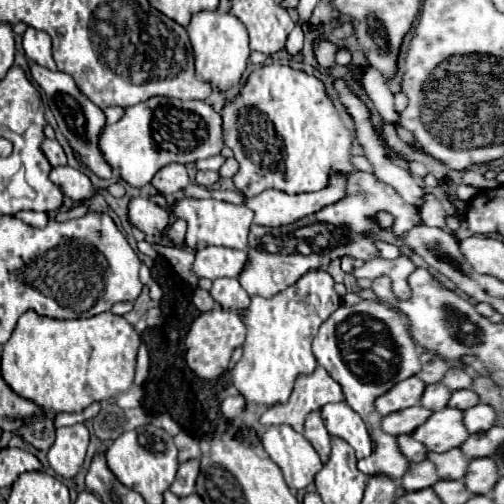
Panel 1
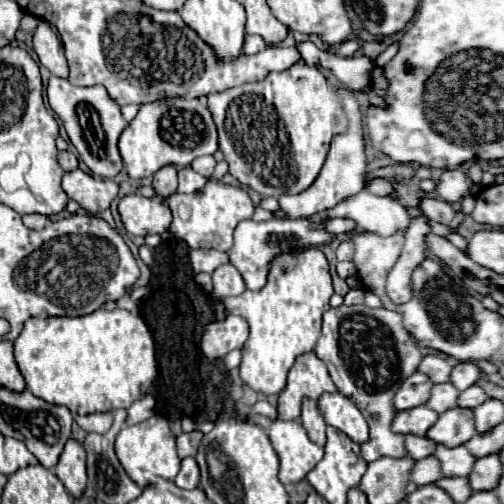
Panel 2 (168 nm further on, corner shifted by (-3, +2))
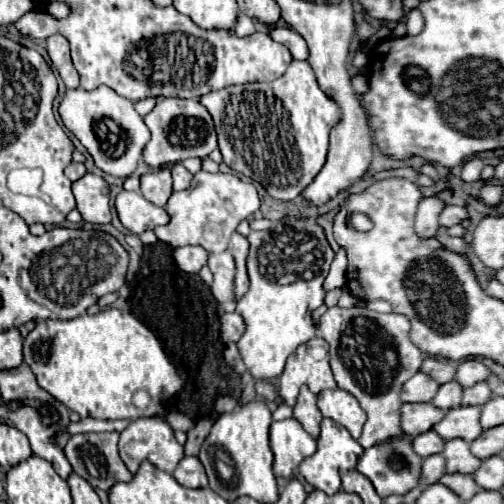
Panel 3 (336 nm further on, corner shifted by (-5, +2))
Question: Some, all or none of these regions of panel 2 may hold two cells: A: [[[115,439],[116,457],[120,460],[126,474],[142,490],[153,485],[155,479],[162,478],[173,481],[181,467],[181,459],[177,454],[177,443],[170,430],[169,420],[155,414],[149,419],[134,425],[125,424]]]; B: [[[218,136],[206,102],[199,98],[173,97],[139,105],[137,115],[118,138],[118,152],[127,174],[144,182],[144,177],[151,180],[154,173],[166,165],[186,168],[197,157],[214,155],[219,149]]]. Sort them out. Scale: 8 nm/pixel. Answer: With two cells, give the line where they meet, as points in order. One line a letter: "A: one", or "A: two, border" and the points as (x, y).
A: one
B: one

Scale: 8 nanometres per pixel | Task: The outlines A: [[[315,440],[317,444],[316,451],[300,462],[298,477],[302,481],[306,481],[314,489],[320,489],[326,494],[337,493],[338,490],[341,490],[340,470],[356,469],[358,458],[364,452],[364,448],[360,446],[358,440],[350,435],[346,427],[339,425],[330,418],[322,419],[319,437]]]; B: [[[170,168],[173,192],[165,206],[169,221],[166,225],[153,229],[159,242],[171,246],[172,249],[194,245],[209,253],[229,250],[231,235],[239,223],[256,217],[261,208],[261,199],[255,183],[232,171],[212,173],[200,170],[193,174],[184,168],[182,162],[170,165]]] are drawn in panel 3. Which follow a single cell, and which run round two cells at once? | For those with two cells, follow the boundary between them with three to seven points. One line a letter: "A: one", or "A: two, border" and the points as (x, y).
A: one
B: two, border (193, 174), (186, 188), (173, 192)

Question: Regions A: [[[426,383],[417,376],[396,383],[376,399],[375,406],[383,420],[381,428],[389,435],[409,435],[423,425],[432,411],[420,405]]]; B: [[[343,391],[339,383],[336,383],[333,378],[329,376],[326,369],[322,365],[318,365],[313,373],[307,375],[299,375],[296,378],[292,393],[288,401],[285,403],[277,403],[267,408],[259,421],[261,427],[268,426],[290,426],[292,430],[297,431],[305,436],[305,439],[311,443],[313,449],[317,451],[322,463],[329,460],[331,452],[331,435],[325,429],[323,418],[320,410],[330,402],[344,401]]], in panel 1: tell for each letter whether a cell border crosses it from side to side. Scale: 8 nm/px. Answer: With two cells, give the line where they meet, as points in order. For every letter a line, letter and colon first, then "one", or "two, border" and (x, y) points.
A: two, border (419, 405), (415, 404), (400, 410), (394, 410), (383, 416)
B: two, border (319, 412), (312, 410), (304, 418), (302, 433)

